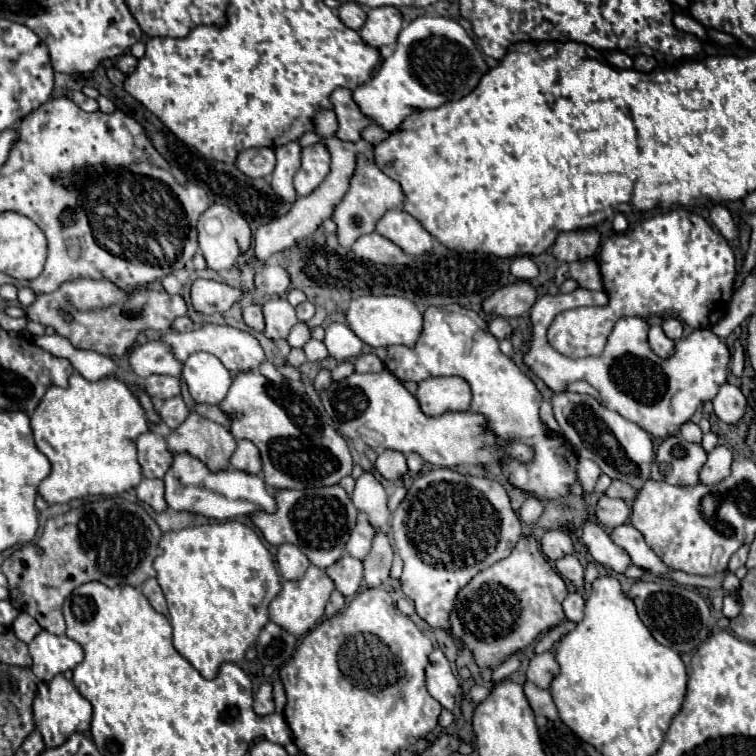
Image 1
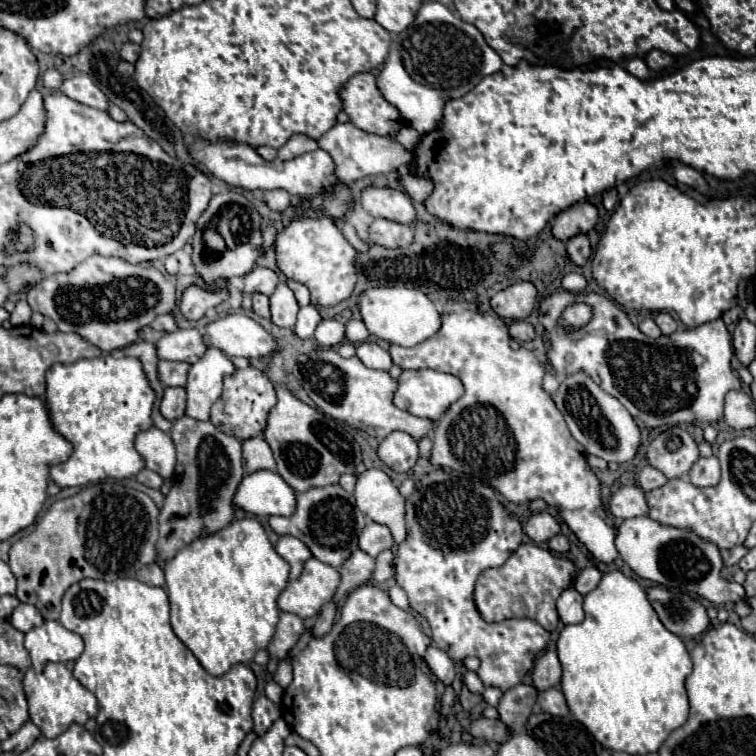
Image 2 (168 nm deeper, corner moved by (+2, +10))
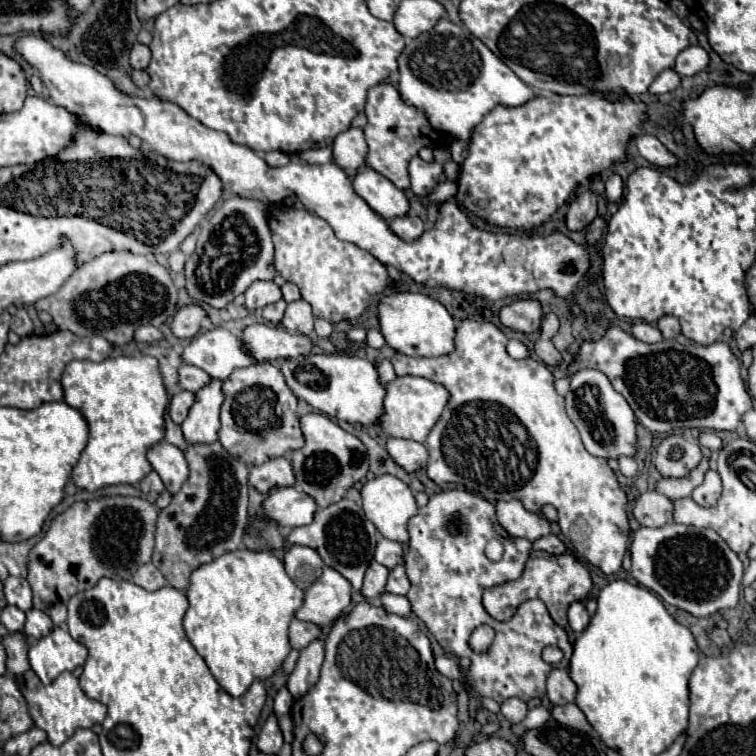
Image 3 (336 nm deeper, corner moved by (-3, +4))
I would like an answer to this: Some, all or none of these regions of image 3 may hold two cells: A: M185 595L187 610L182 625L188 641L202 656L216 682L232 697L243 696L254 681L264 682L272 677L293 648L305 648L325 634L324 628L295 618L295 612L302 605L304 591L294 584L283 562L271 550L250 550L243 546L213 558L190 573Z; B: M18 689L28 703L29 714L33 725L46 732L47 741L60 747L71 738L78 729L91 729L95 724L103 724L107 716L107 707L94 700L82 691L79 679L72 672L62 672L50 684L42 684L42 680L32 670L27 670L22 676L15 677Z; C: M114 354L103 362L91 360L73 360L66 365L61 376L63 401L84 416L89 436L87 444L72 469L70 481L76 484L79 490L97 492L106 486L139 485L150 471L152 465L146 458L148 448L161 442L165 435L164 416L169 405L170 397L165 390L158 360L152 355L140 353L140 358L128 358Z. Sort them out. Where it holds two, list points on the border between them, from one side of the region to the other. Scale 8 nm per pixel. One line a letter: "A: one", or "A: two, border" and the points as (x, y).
A: two, border (294, 616), (288, 625), (289, 644), (292, 648)
B: one
C: one

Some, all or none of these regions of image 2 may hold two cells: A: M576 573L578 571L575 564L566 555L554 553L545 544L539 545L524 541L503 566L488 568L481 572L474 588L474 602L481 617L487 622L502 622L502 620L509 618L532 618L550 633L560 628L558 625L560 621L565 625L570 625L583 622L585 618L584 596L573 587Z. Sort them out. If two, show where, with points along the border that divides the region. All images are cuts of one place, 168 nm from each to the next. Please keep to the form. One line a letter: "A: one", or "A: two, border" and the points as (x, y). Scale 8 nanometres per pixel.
A: two, border (572, 586), (567, 587), (556, 599), (555, 608), (560, 620)

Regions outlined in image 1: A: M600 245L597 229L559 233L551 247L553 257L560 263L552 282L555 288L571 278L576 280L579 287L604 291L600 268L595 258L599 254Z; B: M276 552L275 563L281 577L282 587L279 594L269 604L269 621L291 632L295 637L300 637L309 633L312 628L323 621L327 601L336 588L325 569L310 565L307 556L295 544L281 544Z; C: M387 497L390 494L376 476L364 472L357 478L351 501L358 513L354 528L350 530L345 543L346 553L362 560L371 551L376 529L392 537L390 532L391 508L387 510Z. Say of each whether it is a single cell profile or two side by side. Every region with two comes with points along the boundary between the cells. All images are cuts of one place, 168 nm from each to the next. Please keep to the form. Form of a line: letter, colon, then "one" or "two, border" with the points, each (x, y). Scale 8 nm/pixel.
A: two, border (594, 258), (588, 257), (569, 263), (560, 263)
B: two, border (310, 565), (297, 579), (284, 579), (281, 581)
C: two, border (357, 512), (360, 510), (376, 528)

